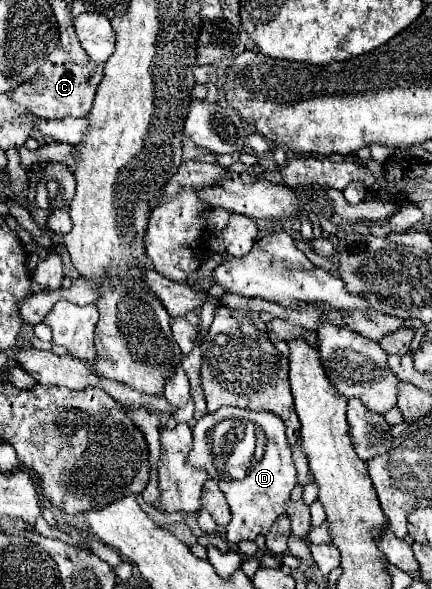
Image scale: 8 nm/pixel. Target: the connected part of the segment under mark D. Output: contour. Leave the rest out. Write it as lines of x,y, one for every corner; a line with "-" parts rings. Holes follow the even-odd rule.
234,406
218,408
212,414
202,416
192,428
194,446
188,462
198,468
206,468
210,478
218,482
230,504
232,520
226,526
226,538
232,544
240,540
254,540
258,534
268,534
276,516
284,514
284,502
296,486
296,468
292,462
292,450
286,440
286,426
274,412
244,410
-
246,420
256,426
258,434
264,434
260,456
242,456
238,446
238,422

